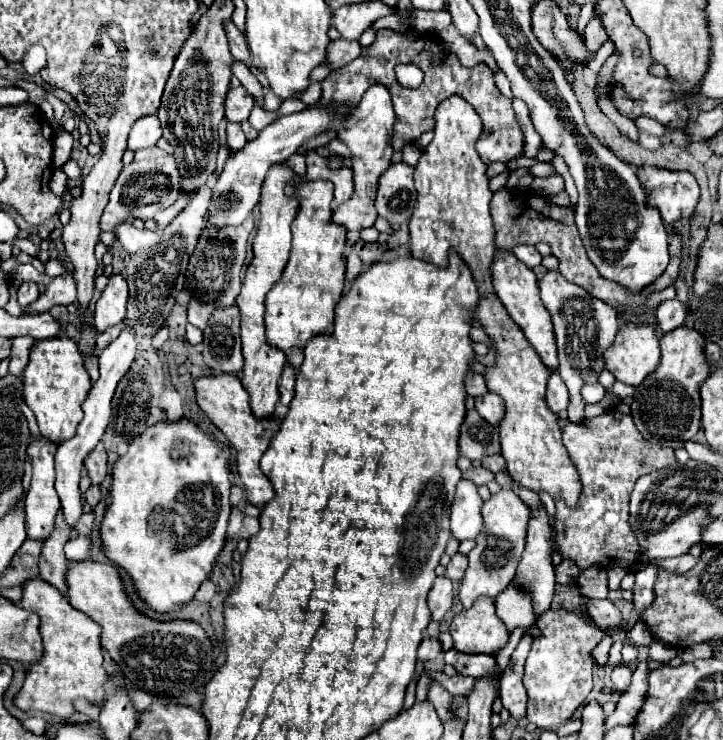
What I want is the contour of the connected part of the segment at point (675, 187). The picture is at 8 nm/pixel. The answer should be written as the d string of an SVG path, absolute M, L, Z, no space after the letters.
M646 168L648 204L660 210L666 226L690 218L700 196L696 178L690 172L672 172L660 168Z

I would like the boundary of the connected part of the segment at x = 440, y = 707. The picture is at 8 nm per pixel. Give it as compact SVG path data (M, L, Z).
M432 682L430 692L428 692L428 700L432 700L436 712L440 712L438 716L440 716L444 722L448 722L448 720L454 718L454 714L452 714L452 710L450 710L452 696L450 696L450 694L448 694L448 692L438 684L438 682Z

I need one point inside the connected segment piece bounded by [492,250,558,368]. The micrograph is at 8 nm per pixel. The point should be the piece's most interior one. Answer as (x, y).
(516, 285)

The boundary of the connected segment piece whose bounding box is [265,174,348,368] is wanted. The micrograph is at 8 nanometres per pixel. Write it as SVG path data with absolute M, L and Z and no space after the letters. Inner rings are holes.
M294 174L294 180L288 184L286 194L298 198L298 214L292 222L292 250L286 270L280 282L270 290L266 296L266 338L270 345L284 351L288 362L298 368L304 360L304 346L306 342L317 334L331 334L334 330L334 308L344 292L344 274L346 274L346 260L344 260L344 246L348 242L346 228L332 222L332 192L334 184L328 180L308 180L306 176Z

